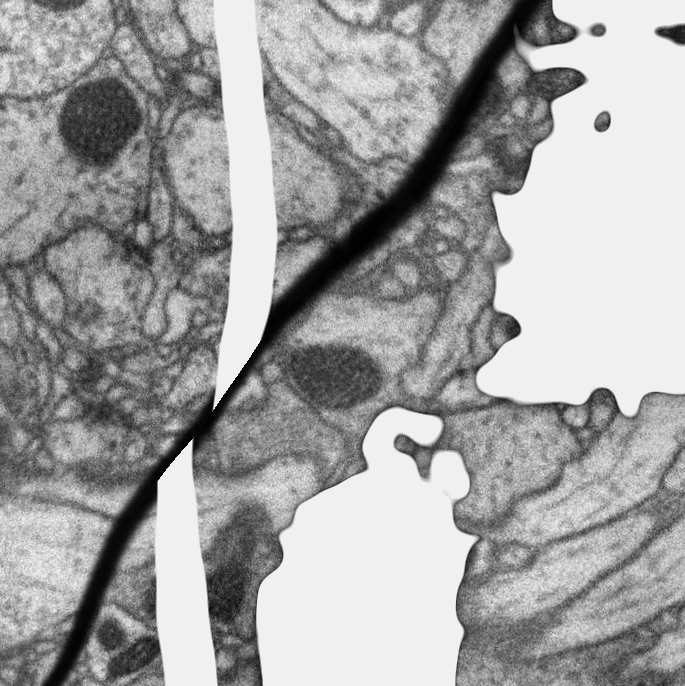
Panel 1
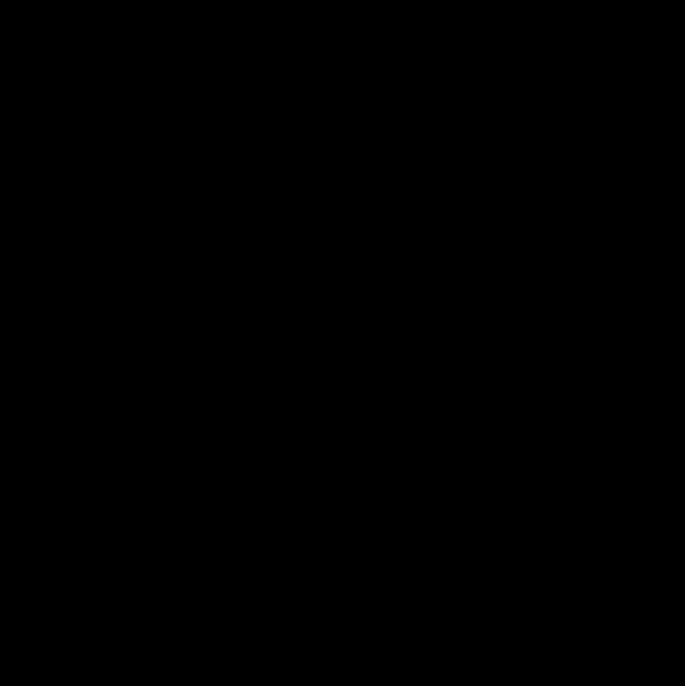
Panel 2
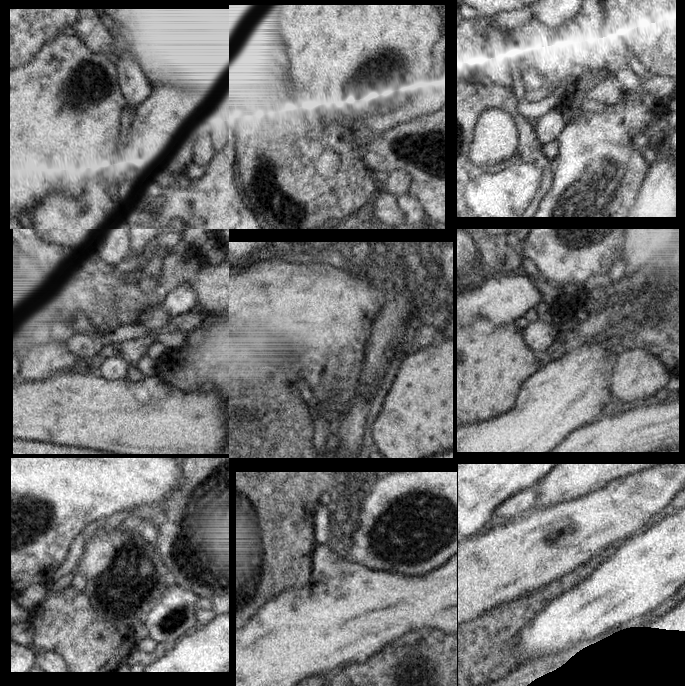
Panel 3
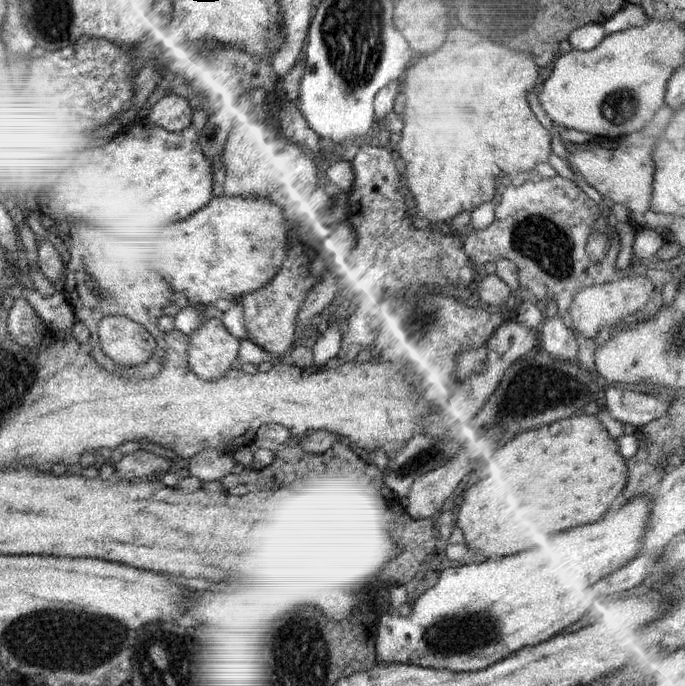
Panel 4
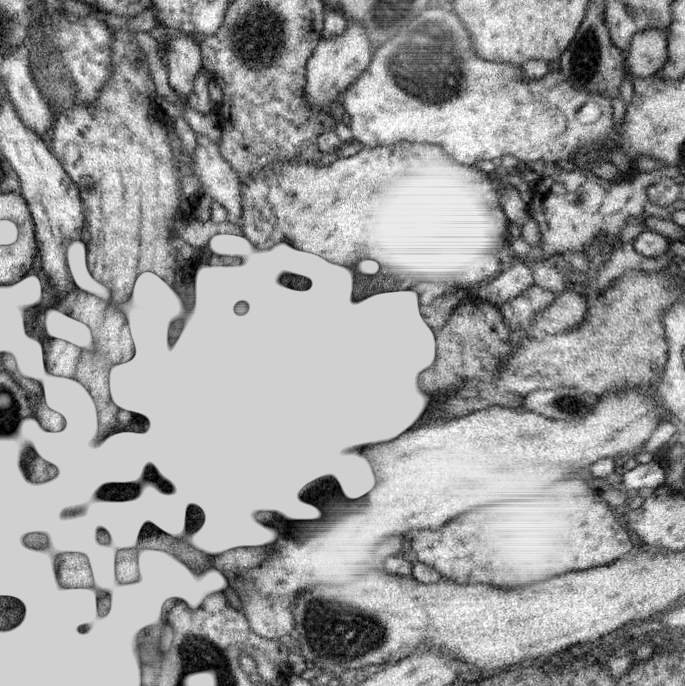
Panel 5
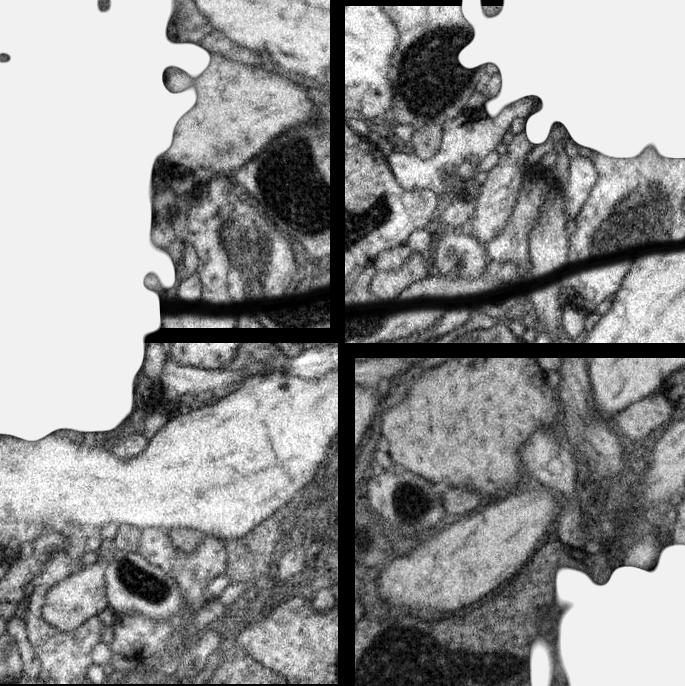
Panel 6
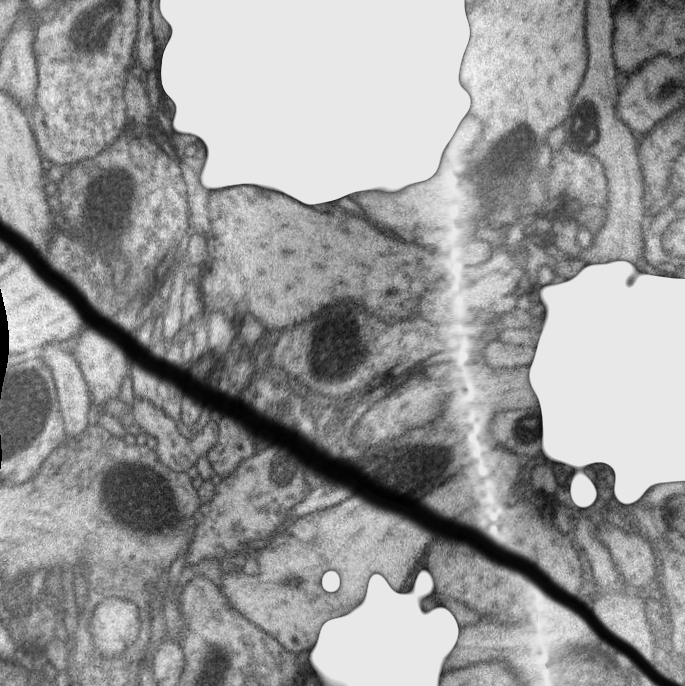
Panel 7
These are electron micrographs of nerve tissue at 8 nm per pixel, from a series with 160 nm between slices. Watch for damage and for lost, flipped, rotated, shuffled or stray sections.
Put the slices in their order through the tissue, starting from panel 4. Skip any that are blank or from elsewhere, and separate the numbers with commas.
4, 3, 1, 6, 7, 5

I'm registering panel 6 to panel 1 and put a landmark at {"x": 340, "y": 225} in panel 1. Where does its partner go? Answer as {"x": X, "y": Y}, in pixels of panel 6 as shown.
{"x": 250, "y": 143}

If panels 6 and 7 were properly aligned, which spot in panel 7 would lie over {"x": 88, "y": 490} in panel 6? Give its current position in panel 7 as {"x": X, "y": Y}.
{"x": 151, "y": 596}

